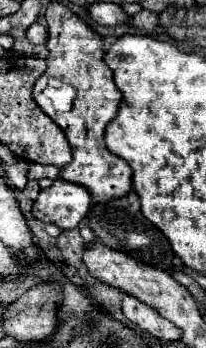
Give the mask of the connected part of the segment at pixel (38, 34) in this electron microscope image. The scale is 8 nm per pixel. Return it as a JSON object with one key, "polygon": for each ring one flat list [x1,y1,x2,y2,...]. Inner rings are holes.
{"polygon":[[33,23,29,29,27,29,27,41,29,43,45,43,47,41,47,29,41,25,41,23]]}

